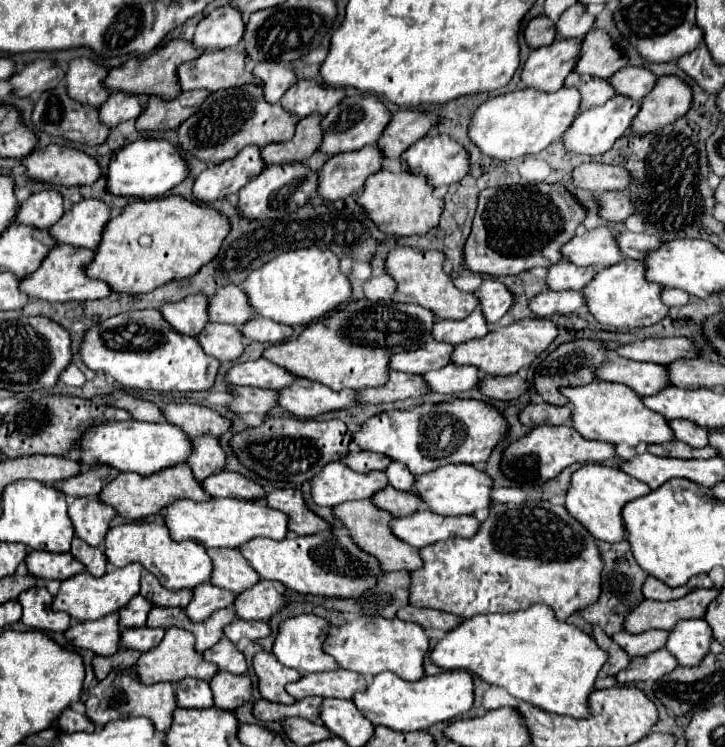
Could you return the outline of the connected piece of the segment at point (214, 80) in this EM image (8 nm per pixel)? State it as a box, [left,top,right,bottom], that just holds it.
[177,50,261,90]

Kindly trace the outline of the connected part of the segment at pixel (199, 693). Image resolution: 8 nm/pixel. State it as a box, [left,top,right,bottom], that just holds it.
[175,680,213,708]

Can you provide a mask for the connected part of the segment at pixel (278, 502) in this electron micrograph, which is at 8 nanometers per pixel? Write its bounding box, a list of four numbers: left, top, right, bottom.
[267,488,329,536]

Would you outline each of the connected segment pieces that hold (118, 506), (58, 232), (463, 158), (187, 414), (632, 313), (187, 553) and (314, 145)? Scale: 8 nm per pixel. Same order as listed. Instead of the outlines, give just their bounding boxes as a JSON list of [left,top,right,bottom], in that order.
[[99,464,211,520],[49,200,111,250],[403,134,469,188],[163,404,233,438],[583,260,669,330],[105,524,211,590],[261,114,321,166]]

